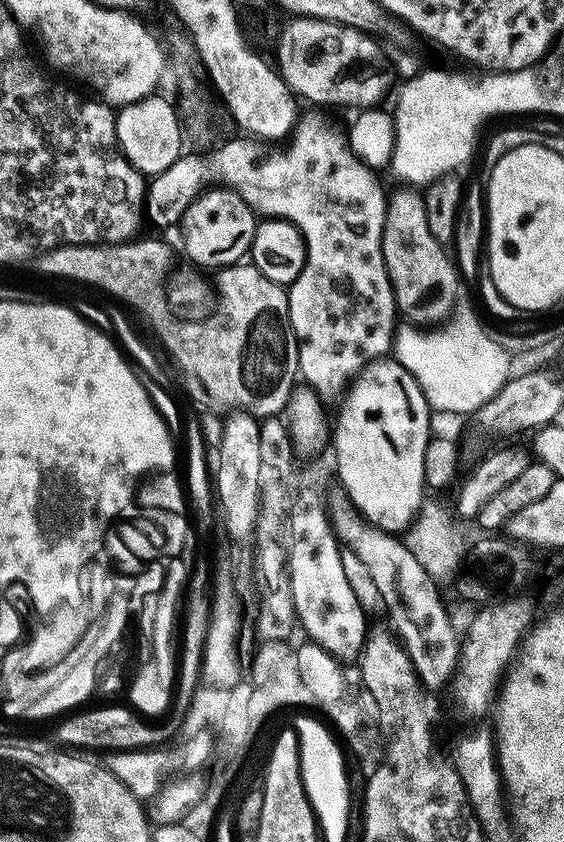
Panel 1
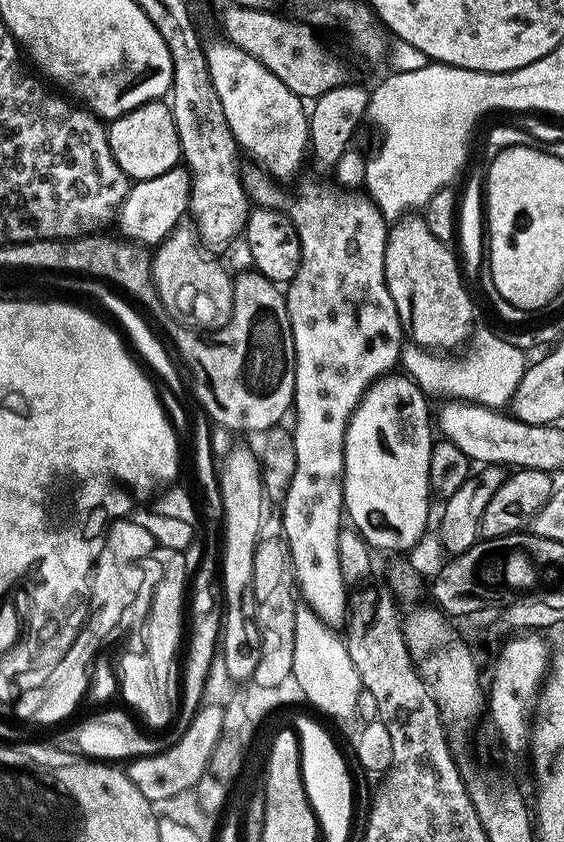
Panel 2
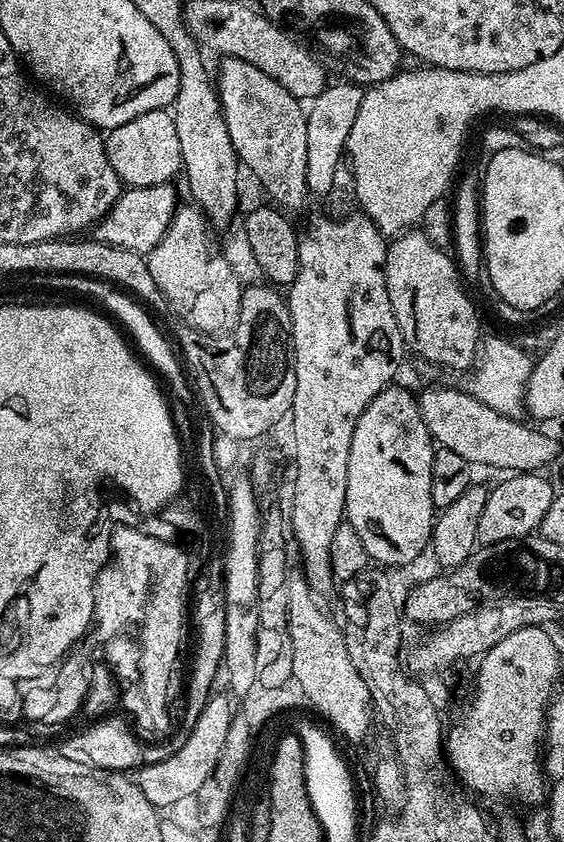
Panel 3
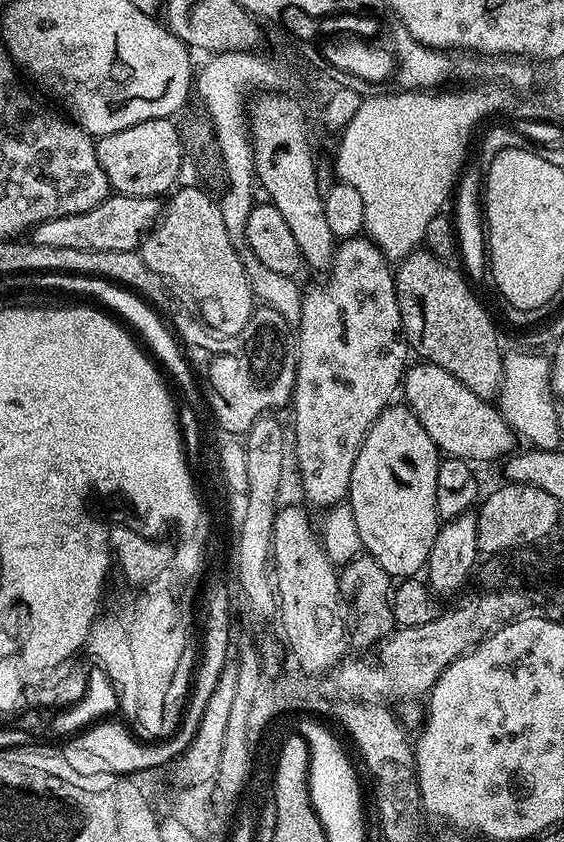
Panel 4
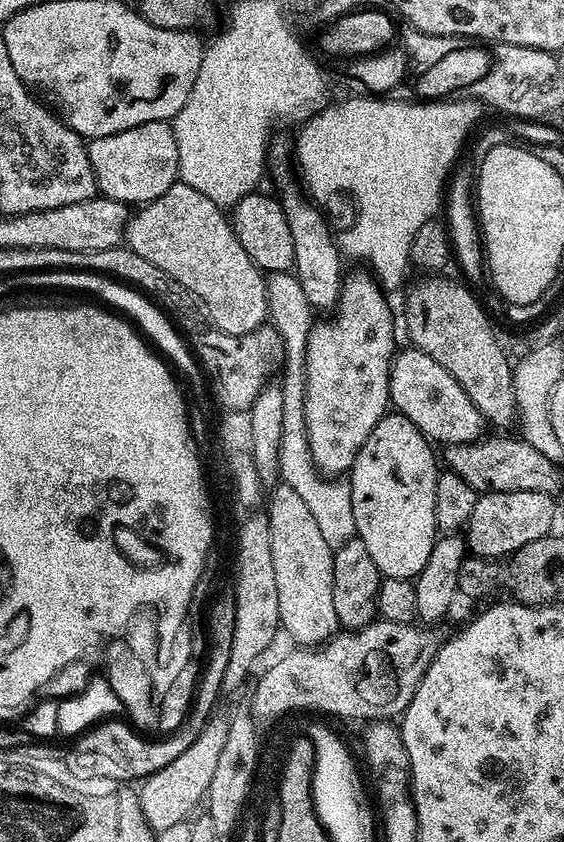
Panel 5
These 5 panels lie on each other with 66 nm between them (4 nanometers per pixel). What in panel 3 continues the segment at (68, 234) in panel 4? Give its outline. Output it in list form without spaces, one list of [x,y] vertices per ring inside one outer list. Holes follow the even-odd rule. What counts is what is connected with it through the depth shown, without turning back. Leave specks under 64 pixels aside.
[[[175,183],[155,184],[145,188],[125,187],[114,206],[105,214],[102,220],[94,225],[94,236],[97,240],[104,240],[126,250],[134,250],[141,254],[152,251],[152,247],[166,234],[166,230],[175,214],[178,201],[176,201]]]

